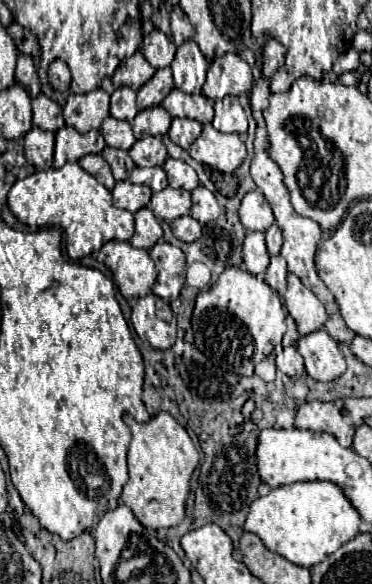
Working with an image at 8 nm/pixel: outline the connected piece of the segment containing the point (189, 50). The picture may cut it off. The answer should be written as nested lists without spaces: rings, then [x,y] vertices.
[[[187,40],[177,48],[175,60],[171,62],[175,88],[187,94],[199,94],[201,86],[205,82],[207,72],[207,60],[195,40]]]

